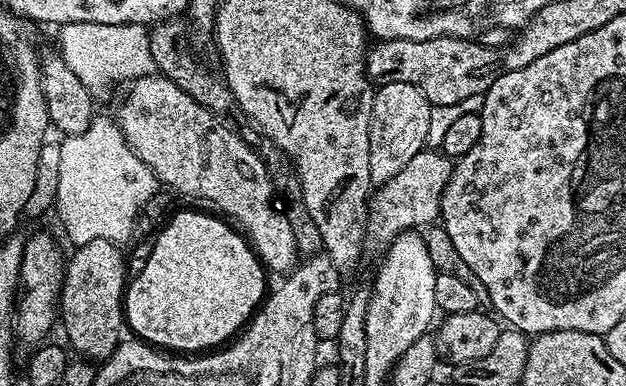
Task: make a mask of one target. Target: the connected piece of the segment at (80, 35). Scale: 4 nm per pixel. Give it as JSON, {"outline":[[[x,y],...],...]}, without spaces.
{"outline":[[[74,22],[63,25],[59,32],[58,56],[88,89],[108,88],[111,84],[123,85],[143,76],[153,75],[154,65],[148,41],[149,29],[143,24]]]}

